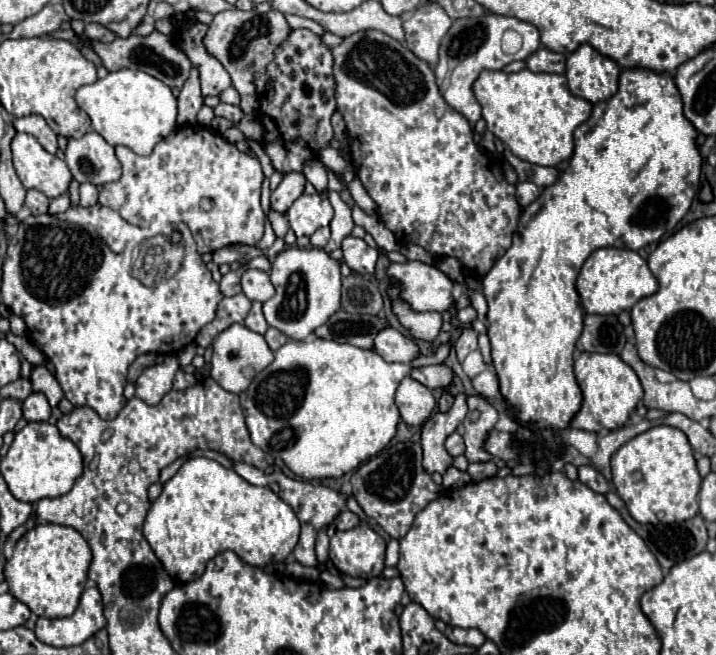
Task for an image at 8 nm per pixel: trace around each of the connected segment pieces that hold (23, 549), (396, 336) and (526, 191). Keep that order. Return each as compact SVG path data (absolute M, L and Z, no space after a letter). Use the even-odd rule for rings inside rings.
M36 524L32 530L28 530L18 540L12 558L4 566L4 576L10 586L10 594L14 598L18 598L20 602L24 602L36 616L40 616L40 618L66 618L66 616L74 614L74 610L80 602L80 596L86 588L86 574L88 574L90 560L92 560L90 546L82 538L82 534L76 532L74 528L60 526L60 524Z
M382 330L378 338L374 340L374 350L386 360L386 362L412 362L420 356L420 348L416 340L400 334L398 330Z
M518 182L516 186L516 198L522 208L532 204L540 196L540 188L534 182Z

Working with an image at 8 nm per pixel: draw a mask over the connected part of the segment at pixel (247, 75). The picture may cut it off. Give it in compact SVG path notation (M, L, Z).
M234 8L234 10L216 14L214 20L210 22L208 34L204 38L206 48L210 50L210 54L214 54L224 64L224 68L228 68L228 72L232 76L232 86L240 92L240 98L242 98L240 108L244 114L254 114L258 110L258 98L254 94L252 74L258 70L266 70L266 64L272 58L274 46L278 46L278 42L286 40L288 32L290 32L290 26L286 24L284 14L276 12L276 10L260 14L256 10L242 12L242 10Z

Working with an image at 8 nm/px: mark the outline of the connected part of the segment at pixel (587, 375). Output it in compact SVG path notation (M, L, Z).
M576 354L574 374L584 396L582 408L570 424L576 430L586 430L596 434L602 430L614 432L630 420L638 402L644 398L644 390L642 384L638 382L638 376L616 354Z

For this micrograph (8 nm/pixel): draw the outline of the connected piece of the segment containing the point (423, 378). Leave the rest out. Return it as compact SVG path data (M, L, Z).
M434 364L424 368L414 368L410 376L418 382L422 382L426 388L442 388L448 390L454 384L454 372L446 364Z

